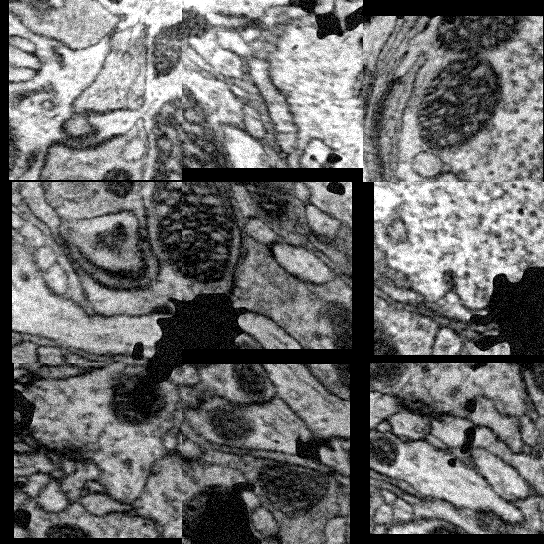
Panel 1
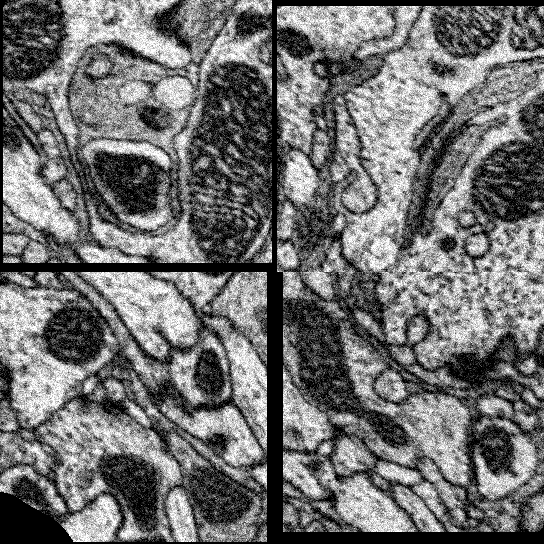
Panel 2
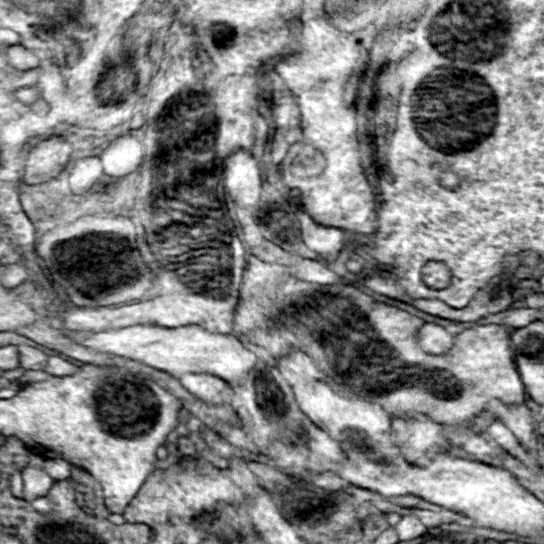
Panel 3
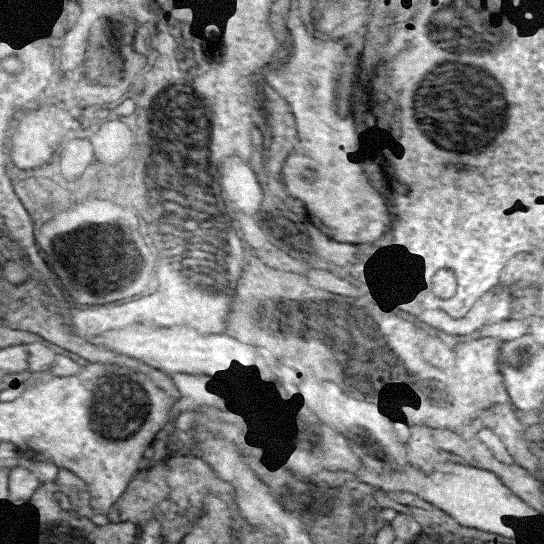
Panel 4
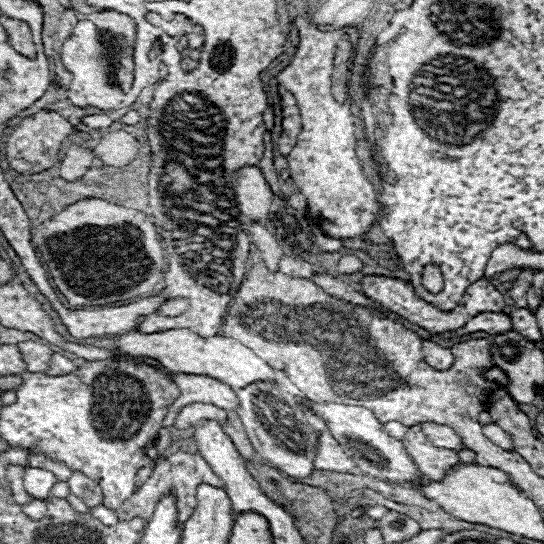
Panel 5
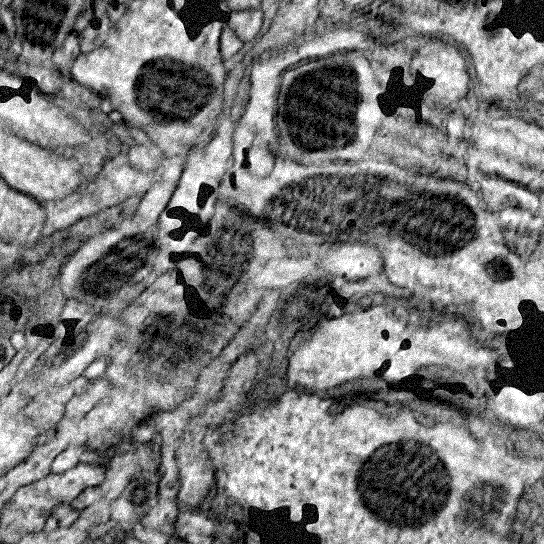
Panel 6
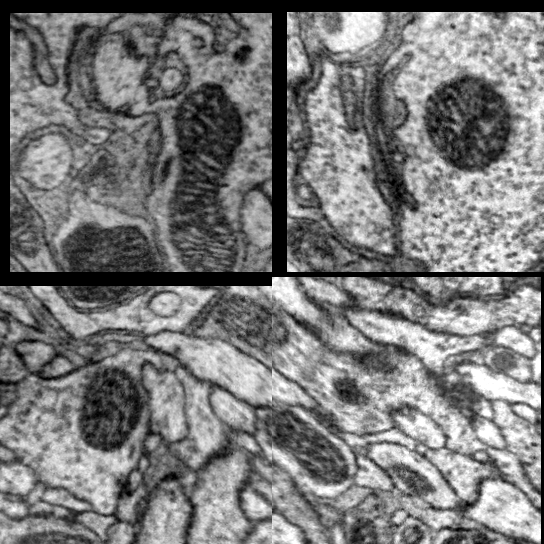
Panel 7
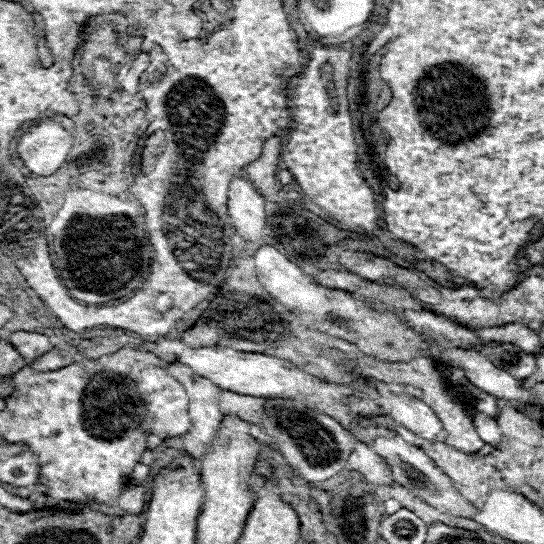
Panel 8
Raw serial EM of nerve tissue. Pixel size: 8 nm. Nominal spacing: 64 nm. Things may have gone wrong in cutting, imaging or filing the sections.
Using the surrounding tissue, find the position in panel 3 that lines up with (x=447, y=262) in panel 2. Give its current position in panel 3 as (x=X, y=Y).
(x=427, y=199)

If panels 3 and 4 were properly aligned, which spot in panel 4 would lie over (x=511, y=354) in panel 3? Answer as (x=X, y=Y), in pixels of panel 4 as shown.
(x=500, y=368)

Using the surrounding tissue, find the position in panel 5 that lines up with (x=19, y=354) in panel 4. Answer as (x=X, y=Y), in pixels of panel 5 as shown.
(x=16, y=354)

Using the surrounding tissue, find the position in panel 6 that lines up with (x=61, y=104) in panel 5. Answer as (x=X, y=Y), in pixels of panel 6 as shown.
(x=473, y=101)

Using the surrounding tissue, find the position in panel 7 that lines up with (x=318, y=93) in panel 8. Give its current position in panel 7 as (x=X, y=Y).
(x=333, y=109)

